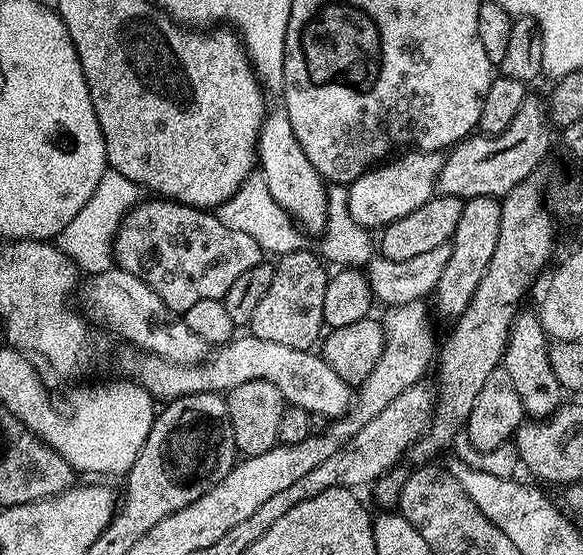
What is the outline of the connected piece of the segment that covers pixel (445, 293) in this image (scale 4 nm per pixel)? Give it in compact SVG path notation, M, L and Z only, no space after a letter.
M481 196L463 203L456 234L449 243L448 266L444 266L444 274L440 274L440 282L436 282L432 293L435 313L438 311L442 316L457 318L464 314L468 302L472 302L472 294L476 294L476 286L480 286L480 278L484 278L488 262L492 262L496 238L500 238L501 213L502 201L497 196Z

